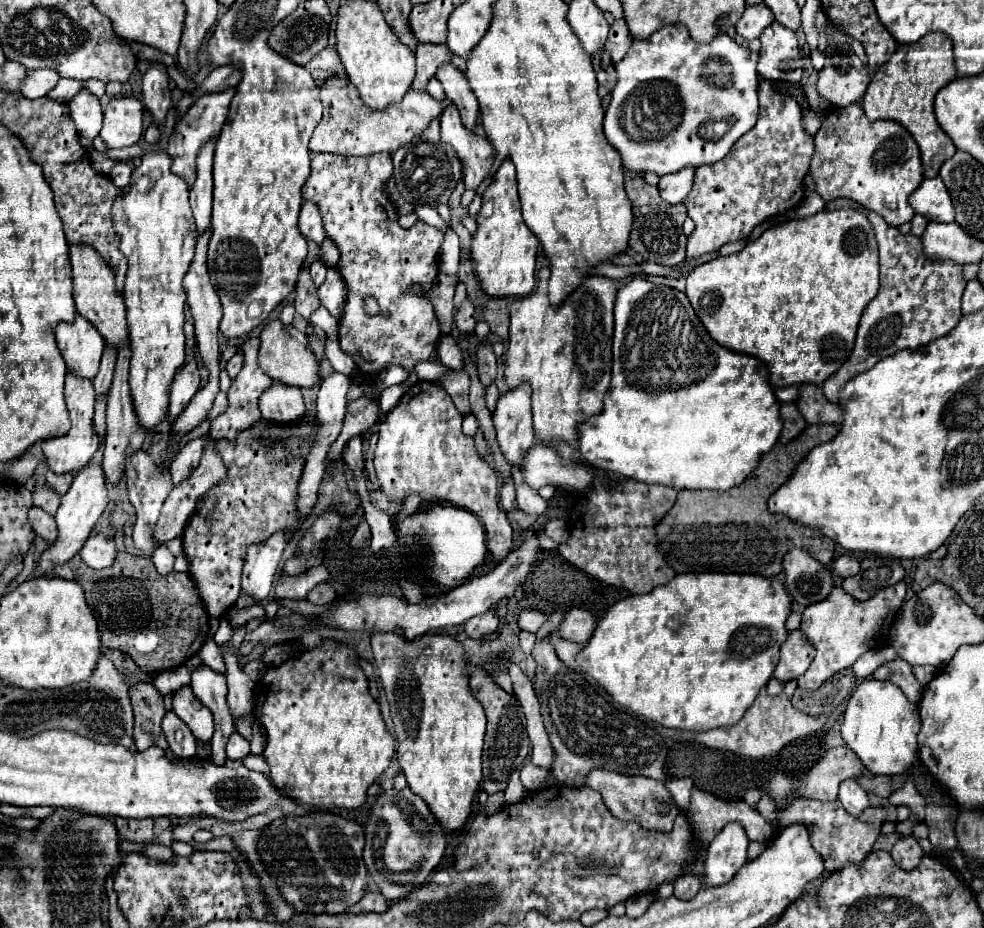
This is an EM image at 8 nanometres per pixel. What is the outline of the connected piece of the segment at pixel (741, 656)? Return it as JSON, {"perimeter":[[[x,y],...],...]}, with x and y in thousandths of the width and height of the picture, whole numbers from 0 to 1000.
{"perimeter":[[[695,617],[687,620],[683,626],[677,630],[665,633],[661,639],[640,641],[626,652],[620,654],[620,658],[608,669],[608,676],[604,678],[598,695],[587,704],[585,712],[587,717],[602,727],[630,760],[642,764],[648,770],[654,770],[675,783],[685,783],[685,786],[701,786],[701,788],[717,788],[724,783],[740,783],[748,779],[756,766],[764,760],[768,753],[770,745],[783,734],[789,714],[791,714],[791,702],[793,695],[801,689],[801,678],[799,678],[799,667],[805,658],[805,648],[801,645],[801,639],[797,635],[797,628],[793,624],[776,624],[776,622],[766,622],[766,620],[748,620],[748,617]]]}

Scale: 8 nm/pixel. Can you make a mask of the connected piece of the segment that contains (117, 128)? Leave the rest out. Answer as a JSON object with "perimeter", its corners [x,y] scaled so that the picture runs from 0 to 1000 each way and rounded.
{"perimeter":[[[134,102],[116,105],[106,120],[102,148],[112,161],[124,161],[140,154],[144,148],[144,111]]]}

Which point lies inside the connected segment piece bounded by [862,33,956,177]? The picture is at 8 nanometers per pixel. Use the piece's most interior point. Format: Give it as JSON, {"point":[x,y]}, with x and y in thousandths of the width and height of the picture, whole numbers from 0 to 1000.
{"point":[918,96]}

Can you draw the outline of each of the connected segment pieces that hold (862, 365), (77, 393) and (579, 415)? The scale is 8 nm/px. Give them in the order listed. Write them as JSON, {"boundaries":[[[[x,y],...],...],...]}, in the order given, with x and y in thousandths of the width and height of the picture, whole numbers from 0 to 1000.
{"boundaries":[[[[878,227],[888,242],[892,268],[894,268],[894,314],[888,324],[882,327],[874,344],[870,372],[864,387],[835,413],[835,421],[843,434],[854,432],[856,417],[872,402],[884,398],[892,389],[909,383],[911,378],[931,378],[945,367],[965,359],[978,342],[976,320],[982,309],[980,292],[974,283],[951,283],[939,275],[937,258],[929,253],[917,253],[911,245],[898,240],[888,227]]],[[[67,404],[67,439],[73,452],[73,460],[65,471],[57,473],[47,473],[43,480],[43,486],[47,490],[47,497],[51,505],[57,512],[63,510],[79,510],[98,488],[100,484],[100,469],[96,464],[96,415],[89,408],[79,408],[77,404]]],[[[557,288],[547,292],[545,311],[518,329],[518,372],[514,378],[512,408],[516,419],[524,415],[539,413],[541,417],[541,445],[543,445],[543,467],[549,477],[561,480],[561,473],[569,473],[577,480],[585,477],[585,460],[593,456],[596,449],[608,447],[612,443],[614,426],[618,423],[622,408],[622,357],[624,357],[624,322],[628,307],[618,298],[596,301],[569,331],[561,331],[557,324]]]]}

